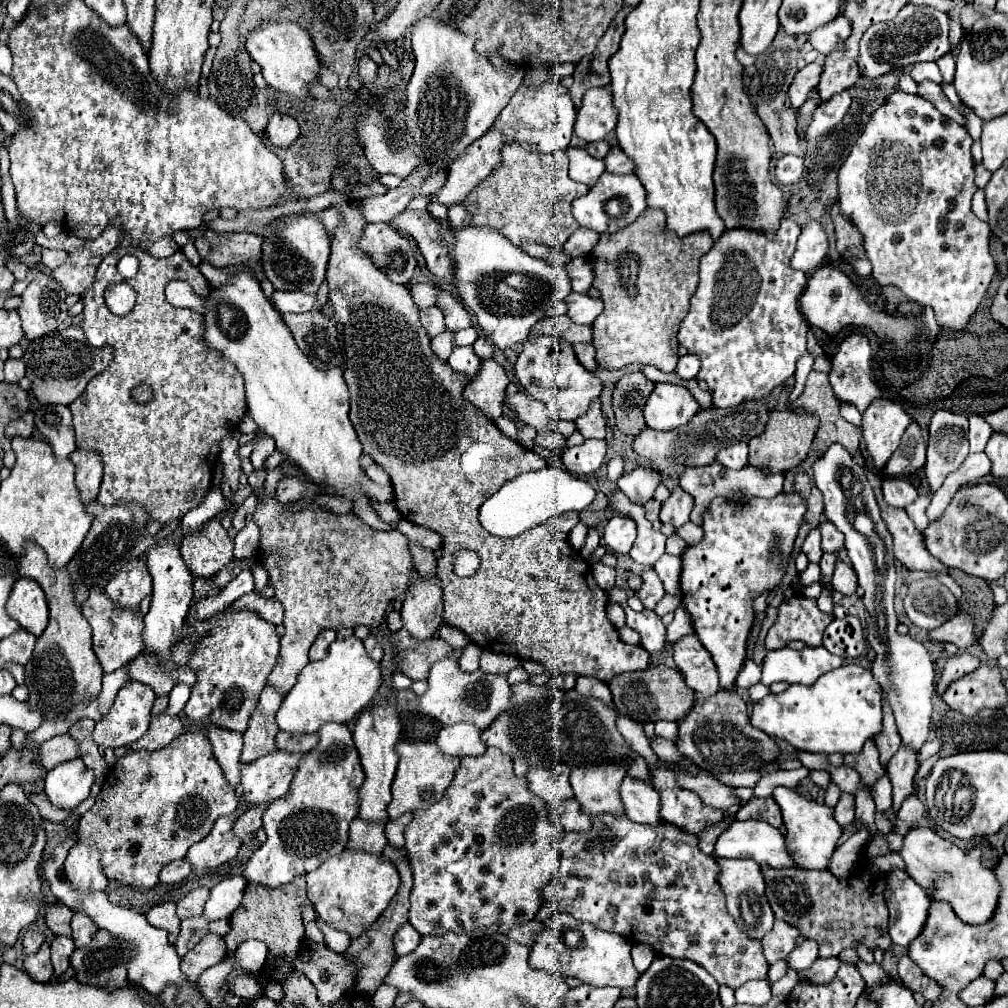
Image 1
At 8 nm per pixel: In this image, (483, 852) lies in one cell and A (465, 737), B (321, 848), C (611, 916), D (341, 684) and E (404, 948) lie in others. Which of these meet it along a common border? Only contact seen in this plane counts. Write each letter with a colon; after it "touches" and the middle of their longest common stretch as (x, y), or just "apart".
A: touches (475, 755)
B: apart
C: touches (556, 870)
D: apart
E: touches (414, 928)

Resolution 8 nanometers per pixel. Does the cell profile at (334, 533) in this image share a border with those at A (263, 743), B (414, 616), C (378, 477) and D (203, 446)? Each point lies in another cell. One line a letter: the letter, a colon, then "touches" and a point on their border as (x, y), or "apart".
A: touches (275, 688)
B: touches (409, 587)
C: apart
D: apart

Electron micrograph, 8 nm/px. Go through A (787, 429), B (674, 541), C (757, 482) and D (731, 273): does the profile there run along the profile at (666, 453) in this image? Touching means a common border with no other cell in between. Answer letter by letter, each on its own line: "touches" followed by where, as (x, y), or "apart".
A: touches (764, 429)
B: apart
C: touches (693, 465)
D: touches (738, 404)

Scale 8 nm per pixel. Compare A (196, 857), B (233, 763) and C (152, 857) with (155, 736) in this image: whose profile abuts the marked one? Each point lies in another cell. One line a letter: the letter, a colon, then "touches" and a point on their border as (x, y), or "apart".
A: apart
B: apart
C: touches (161, 747)

